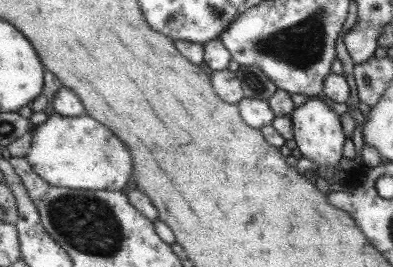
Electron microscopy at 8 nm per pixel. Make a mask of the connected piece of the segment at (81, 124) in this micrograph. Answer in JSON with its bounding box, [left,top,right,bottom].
[26,113,132,191]

